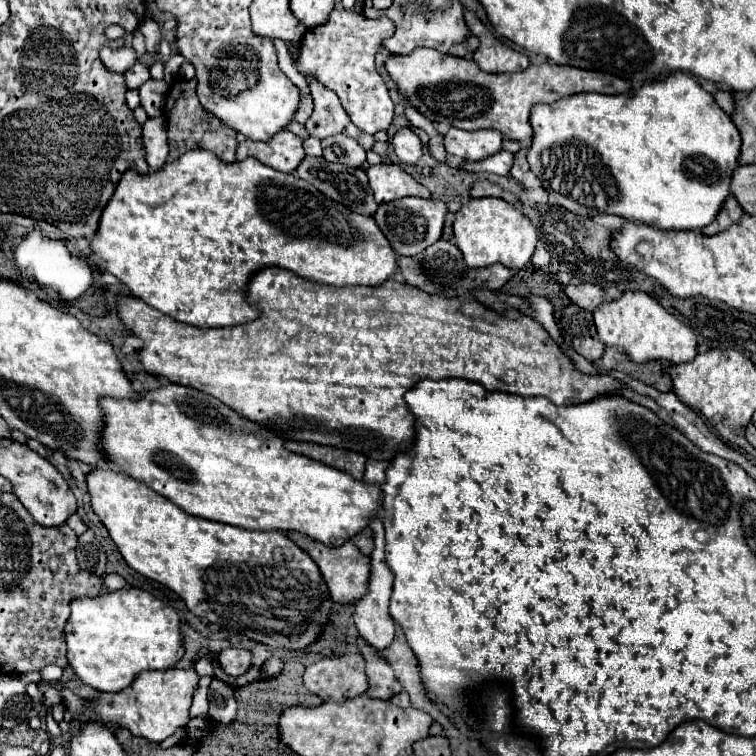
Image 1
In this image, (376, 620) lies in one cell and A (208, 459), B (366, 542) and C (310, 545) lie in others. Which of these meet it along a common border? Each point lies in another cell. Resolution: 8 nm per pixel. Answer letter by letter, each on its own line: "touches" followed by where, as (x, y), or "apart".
A: touches (372, 521)
B: touches (373, 540)
C: touches (367, 583)

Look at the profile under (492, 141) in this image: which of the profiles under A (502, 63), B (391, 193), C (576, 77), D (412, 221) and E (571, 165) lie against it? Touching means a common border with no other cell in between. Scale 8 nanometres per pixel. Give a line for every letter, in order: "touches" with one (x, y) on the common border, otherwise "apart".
A: apart
B: apart
C: touches (479, 128)
D: apart
E: apart

